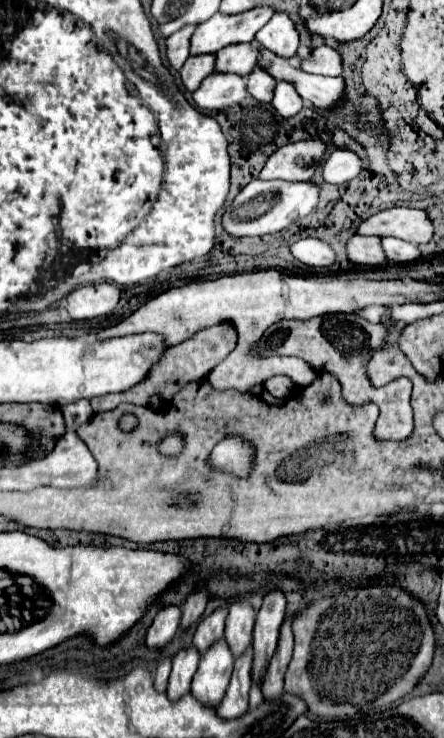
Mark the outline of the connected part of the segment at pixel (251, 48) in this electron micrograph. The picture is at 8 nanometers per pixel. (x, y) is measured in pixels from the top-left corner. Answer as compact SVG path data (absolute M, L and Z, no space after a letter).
M255 41L229 45L217 53L215 71L247 77L257 65L257 55L259 55L259 45Z

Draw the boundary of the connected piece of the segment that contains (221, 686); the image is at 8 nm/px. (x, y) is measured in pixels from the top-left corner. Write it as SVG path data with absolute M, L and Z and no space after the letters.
M219 639L219 643L211 645L201 655L199 669L193 675L193 683L191 683L193 695L207 705L219 705L229 685L233 661L235 661L233 653L229 651L225 639Z

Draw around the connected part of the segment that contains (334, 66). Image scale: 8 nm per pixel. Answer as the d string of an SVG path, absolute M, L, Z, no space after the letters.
M321 45L321 47L315 47L309 55L303 55L299 67L305 73L337 77L341 75L341 55L335 49Z

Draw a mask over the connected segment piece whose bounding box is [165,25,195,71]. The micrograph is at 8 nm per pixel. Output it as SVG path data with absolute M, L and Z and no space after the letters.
M187 25L183 29L179 29L177 33L173 33L171 37L165 39L165 45L167 45L167 59L171 63L173 69L181 69L185 59L189 57L189 39L195 31L195 25Z

